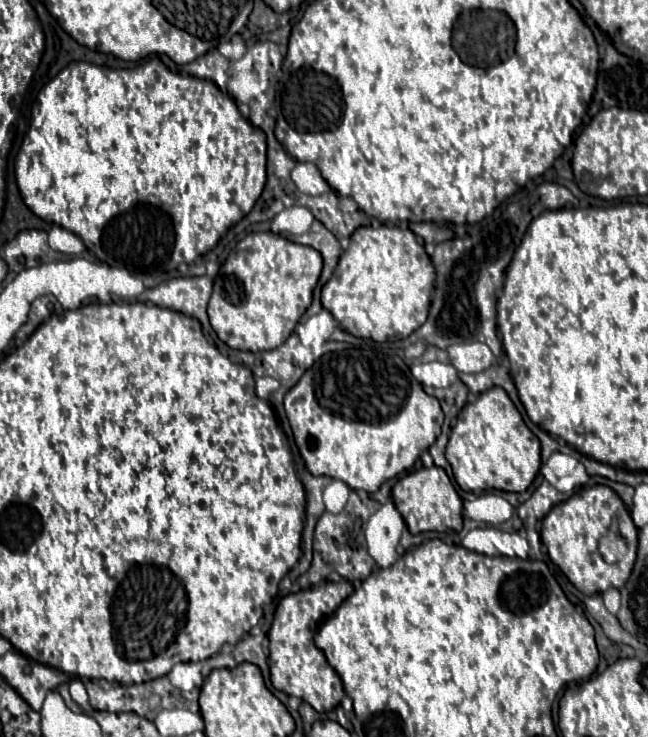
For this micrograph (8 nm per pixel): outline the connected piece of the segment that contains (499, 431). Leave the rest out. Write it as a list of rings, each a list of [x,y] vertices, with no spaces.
[[[491,387],[481,393],[475,403],[463,407],[451,431],[447,461],[453,467],[453,477],[463,491],[525,491],[541,465],[541,443],[525,425],[521,413],[501,387]]]

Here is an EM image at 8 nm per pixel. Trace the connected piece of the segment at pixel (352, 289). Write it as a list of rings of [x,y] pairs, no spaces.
[[[359,227],[351,235],[351,245],[339,257],[339,265],[333,271],[333,277],[321,291],[323,307],[333,313],[333,317],[355,337],[365,337],[373,341],[399,341],[409,337],[415,329],[419,329],[429,313],[429,299],[433,291],[435,269],[419,243],[417,235],[411,229],[401,227]]]

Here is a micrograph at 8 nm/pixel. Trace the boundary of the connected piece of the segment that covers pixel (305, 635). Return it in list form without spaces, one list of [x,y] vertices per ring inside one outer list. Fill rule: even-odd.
[[[323,581],[303,591],[291,593],[279,601],[268,632],[268,663],[273,685],[287,695],[295,695],[307,701],[319,713],[335,709],[345,697],[345,691],[339,675],[329,667],[323,651],[314,644],[314,632],[317,625],[327,615],[332,615],[353,590],[348,581]]]

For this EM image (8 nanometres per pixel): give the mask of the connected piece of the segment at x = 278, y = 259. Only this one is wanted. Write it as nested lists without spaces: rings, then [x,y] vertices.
[[[271,231],[247,235],[235,245],[213,279],[211,327],[233,349],[257,353],[279,347],[311,305],[321,269],[323,257],[313,247],[293,243]]]

